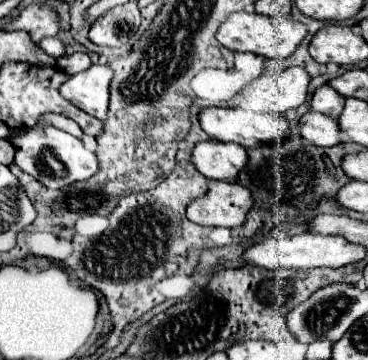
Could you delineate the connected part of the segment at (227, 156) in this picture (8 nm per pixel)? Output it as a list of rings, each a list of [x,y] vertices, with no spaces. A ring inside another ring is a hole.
[[[198,141],[190,153],[192,165],[206,179],[236,181],[238,171],[246,165],[246,149],[236,143],[220,141]]]

